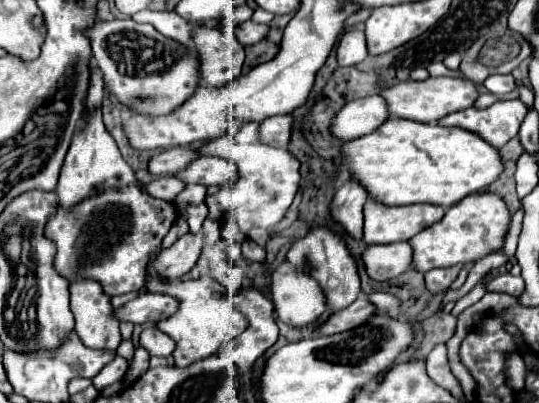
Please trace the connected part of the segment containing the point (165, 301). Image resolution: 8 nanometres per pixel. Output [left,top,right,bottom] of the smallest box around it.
[116,291,178,323]

